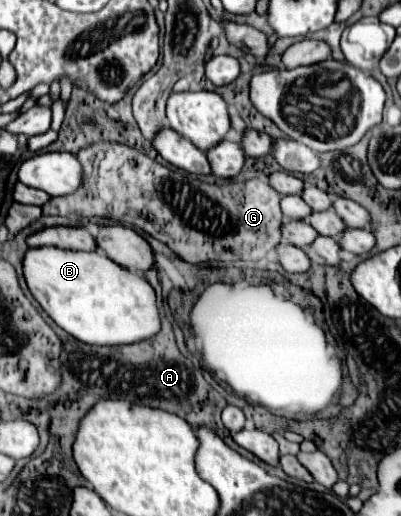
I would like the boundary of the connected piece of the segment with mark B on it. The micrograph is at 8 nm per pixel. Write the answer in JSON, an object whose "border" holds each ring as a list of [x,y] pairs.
{"border":[[[58,247],[28,249],[24,257],[28,289],[50,319],[82,343],[126,345],[152,339],[162,329],[156,293],[138,273],[118,267],[104,253],[64,251]]]}

